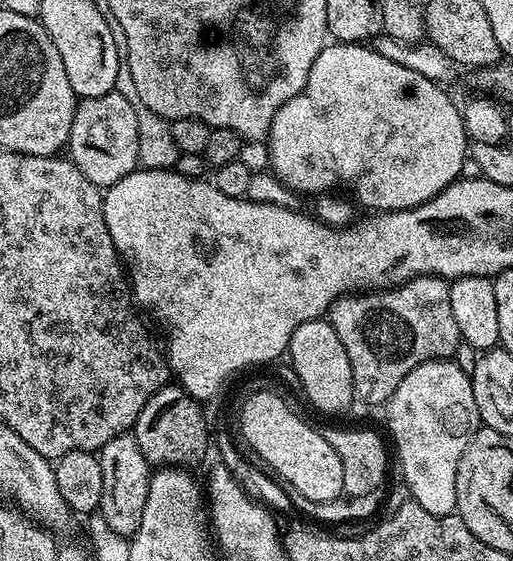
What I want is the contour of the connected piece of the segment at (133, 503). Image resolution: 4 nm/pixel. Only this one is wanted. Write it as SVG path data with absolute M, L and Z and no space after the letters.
M132 434L116 436L99 450L103 474L103 492L99 514L115 530L115 534L132 538L139 530L139 518L143 518L143 506L147 502L147 490L151 465L149 459L139 450L137 437Z

